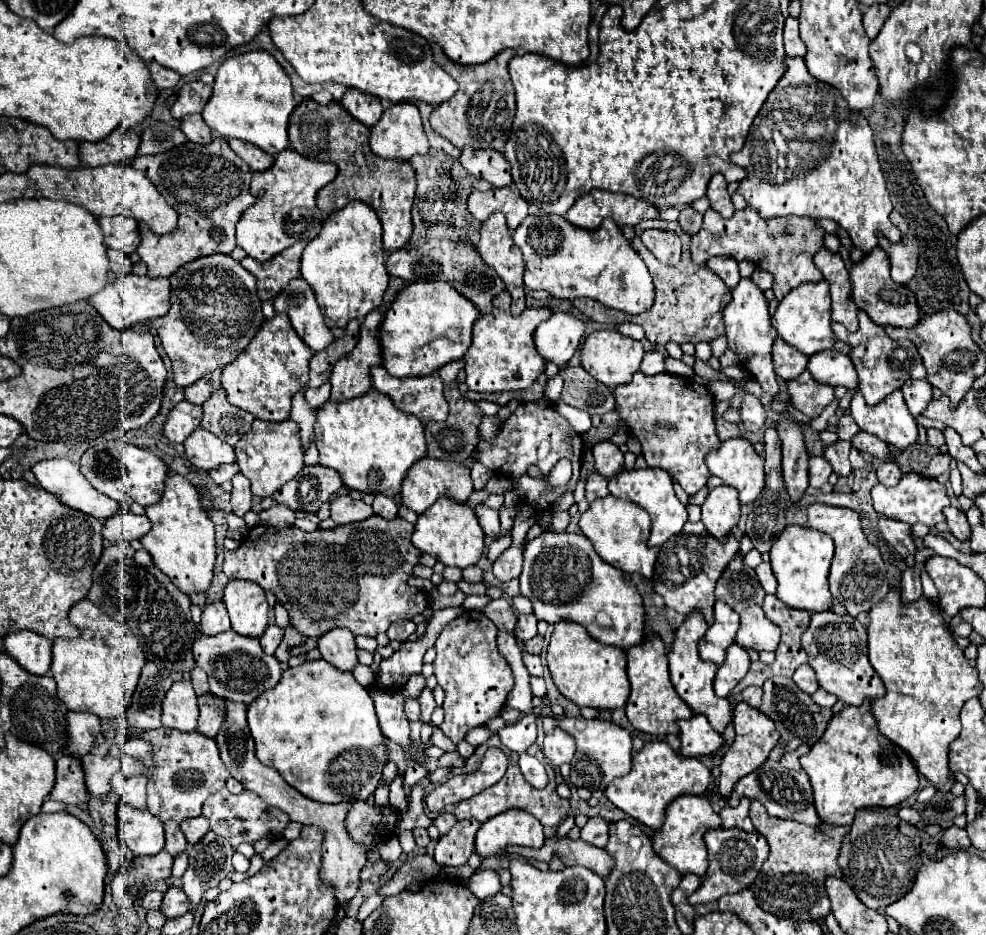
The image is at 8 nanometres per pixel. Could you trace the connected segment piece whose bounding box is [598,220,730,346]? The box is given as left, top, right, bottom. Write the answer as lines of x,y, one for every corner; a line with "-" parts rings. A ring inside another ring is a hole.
646,220
646,222
636,224
634,228
636,228
636,236
632,240
632,246
636,246
636,252
640,254
640,258
644,260
644,264
648,266
648,270
650,270
650,274
654,278
656,302
654,302
652,310
648,310
644,314
638,314
638,316
628,316
628,314
622,314
622,312
608,314
610,312
608,308
600,308
598,314
602,314
602,318
610,318
616,324
618,322
640,324
644,328
644,332
646,332
646,338
652,344
668,344
670,340
674,340
676,344
682,346
684,342
690,342
690,344
712,342
714,338
722,336
724,334
722,314
724,314
724,308
726,308
726,304
730,300
730,288
716,274
712,274
708,266
696,266
690,260
690,250
688,250
690,236
680,228
680,224
676,220
674,222
-
646,228
666,228
666,230
672,230
672,232
676,232
680,236
680,240
682,240
682,262
678,262
678,266
666,266
666,264
658,262
652,256
652,252
640,240
640,234

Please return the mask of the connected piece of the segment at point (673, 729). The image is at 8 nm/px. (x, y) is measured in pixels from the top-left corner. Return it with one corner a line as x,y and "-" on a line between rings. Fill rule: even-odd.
646,634
644,644
628,648
626,654
628,654
628,680
632,684
632,694
626,702
626,716
630,724
652,736
678,734
680,732
678,720
692,716
692,710
678,696
678,692
670,682
664,642
660,640
658,634

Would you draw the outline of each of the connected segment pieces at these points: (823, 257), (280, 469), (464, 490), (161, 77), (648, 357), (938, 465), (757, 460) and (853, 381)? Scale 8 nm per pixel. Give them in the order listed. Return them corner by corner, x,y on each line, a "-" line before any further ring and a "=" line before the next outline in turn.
822,248
814,256
816,266
822,270
824,280
830,284
832,294
832,320
842,322
850,332
858,330
858,308
852,300
852,284
850,284
850,272
846,270
840,254
830,252
828,248
=
292,418
284,422
254,420
252,430
238,440
234,450
236,450
236,464
240,466
240,472
250,480
252,492
262,498
278,492
288,480
292,480
304,468
300,428
=
424,456
424,460
418,460
410,470
408,476
404,478
402,484
402,504
412,508
416,514
422,514
426,508
430,508
438,496
448,494
460,502
468,500
472,494
472,480
470,480
470,468
466,464
456,464
456,462
446,462
446,460
436,460
430,456
=
148,64
148,70
150,70
152,80
154,80
158,90
176,88
180,84
180,80
182,80
182,76
178,72
172,72
170,68
160,68
160,64
=
658,350
646,352
644,354
644,360
640,364
640,370
644,374
658,374
658,372
662,372
664,370
664,356
=
946,452
946,454
936,454
930,462
930,466
926,468
924,476
932,476
932,478
938,478
946,472
950,472
950,466
952,466
952,456
=
730,438
706,456
710,474
740,494
740,502
754,502
764,488
764,462
746,438
=
816,352
816,354
810,356
808,370
822,384
846,386
850,390
858,388
856,368
854,368
848,354
842,354
842,352

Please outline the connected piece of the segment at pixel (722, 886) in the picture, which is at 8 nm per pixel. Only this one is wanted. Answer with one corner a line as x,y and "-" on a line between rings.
738,828
708,830
704,834
704,842
706,842
706,848
708,848
710,866
708,866
704,878
702,878
700,888
688,898
688,902
692,906
694,904
708,904
708,902
718,900
724,894
734,894
734,892
740,892
748,886
752,886
752,882
756,880
764,860
768,858
768,852
770,852
768,842
762,834
744,832
744,830
738,830

